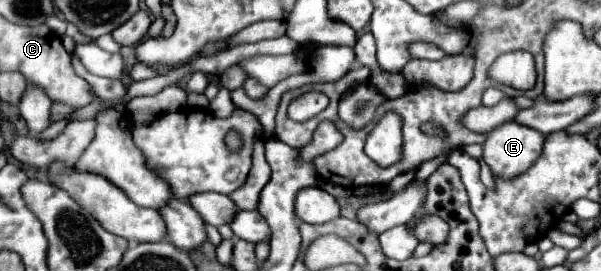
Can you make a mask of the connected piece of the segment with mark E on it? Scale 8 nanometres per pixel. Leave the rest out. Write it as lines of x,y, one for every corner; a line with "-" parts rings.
508,120
496,126
486,134
484,160
490,166
492,174
512,178
528,170
532,162
540,156
544,146
544,134
518,124
516,120

